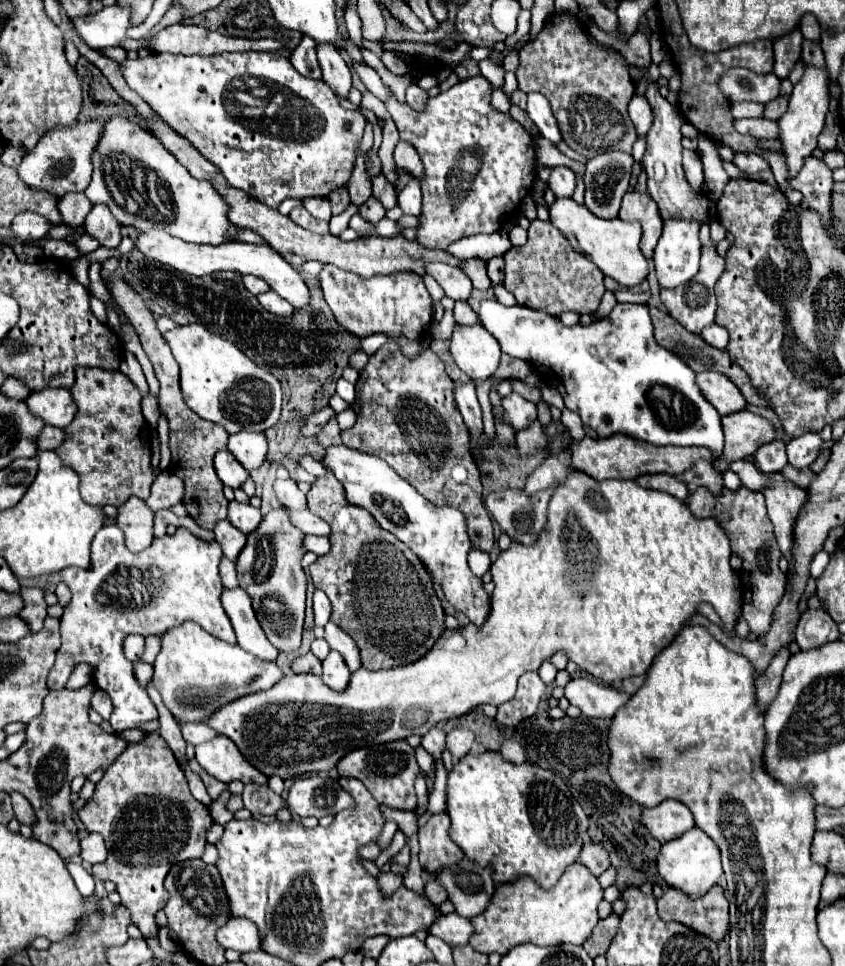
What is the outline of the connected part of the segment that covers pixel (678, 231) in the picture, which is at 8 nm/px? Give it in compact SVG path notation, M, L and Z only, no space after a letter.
M666 220L654 252L654 268L660 288L676 288L698 272L700 242L698 222Z

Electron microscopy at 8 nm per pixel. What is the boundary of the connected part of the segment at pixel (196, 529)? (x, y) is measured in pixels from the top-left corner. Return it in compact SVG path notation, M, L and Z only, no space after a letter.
M158 510L158 512L154 514L154 536L164 536L168 524L184 526L184 528L188 528L190 532L194 532L194 534L198 534L198 536L202 536L202 538L214 538L210 530L202 530L200 526L196 526L196 522L188 522L186 516L184 516L184 518L178 518L178 516L172 514L170 510Z

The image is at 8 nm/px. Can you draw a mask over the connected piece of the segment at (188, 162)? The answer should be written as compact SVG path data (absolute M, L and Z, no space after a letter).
M74 38L74 44L78 46L78 50L80 50L80 54L82 54L84 58L88 58L96 68L100 68L100 72L108 78L108 82L114 86L114 90L116 90L124 100L128 100L128 102L136 108L138 114L150 118L152 128L154 128L154 130L152 130L154 136L156 136L156 138L180 160L180 164L186 166L188 172L192 172L198 180L206 180L206 182L210 182L210 184L214 186L214 190L216 190L216 192L222 196L222 200L230 206L230 222L236 224L236 226L240 226L240 228L250 228L250 230L254 230L256 234L260 234L260 236L268 242L268 246L272 246L292 268L300 268L300 266L302 266L304 262L308 262L308 260L320 260L320 262L326 262L326 264L334 264L334 266L338 266L338 268L342 268L342 270L360 274L362 278L370 278L370 276L374 276L374 274L398 274L398 272L414 272L414 274L418 274L418 276L426 276L426 274L428 274L428 272L426 272L426 260L438 260L438 262L446 262L446 264L450 264L450 266L462 266L462 260L456 258L456 256L452 256L450 252L446 252L446 250L422 248L420 244L410 242L410 240L406 240L406 238L402 238L402 236L392 236L392 238L374 238L374 236L372 236L372 238L358 238L358 240L354 240L354 242L344 242L344 240L340 240L340 238L336 238L336 236L332 236L332 234L320 236L320 234L314 234L314 232L310 232L310 230L300 228L300 226L294 224L288 216L282 216L282 214L280 214L278 210L274 210L274 208L266 208L266 204L254 200L254 196L250 196L250 194L246 194L246 192L242 192L242 190L230 186L230 184L226 182L226 178L222 176L222 172L220 172L218 166L210 164L210 162L208 162L186 138L182 138L180 134L176 134L174 130L170 130L162 120L156 120L154 114L152 114L152 110L148 108L148 104L146 104L144 100L140 100L140 98L132 92L132 88L126 84L126 80L124 80L124 76L122 76L122 70L120 70L120 64L118 64L118 62L114 62L114 60L102 56L100 52L88 48L80 38Z

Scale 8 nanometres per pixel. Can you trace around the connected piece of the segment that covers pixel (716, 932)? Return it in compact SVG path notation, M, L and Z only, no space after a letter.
M714 886L702 898L690 902L676 888L668 888L658 898L658 916L662 920L672 920L686 924L698 934L708 936L714 942L726 938L730 928L728 922L728 900L720 886Z

